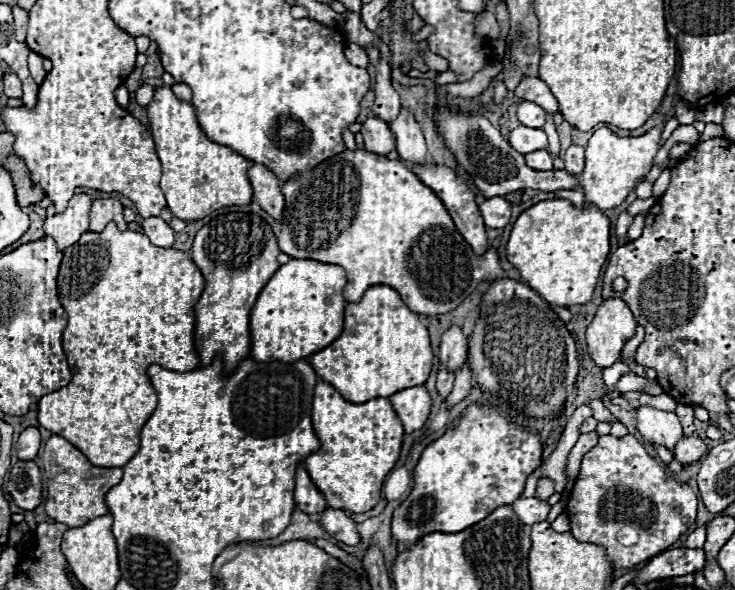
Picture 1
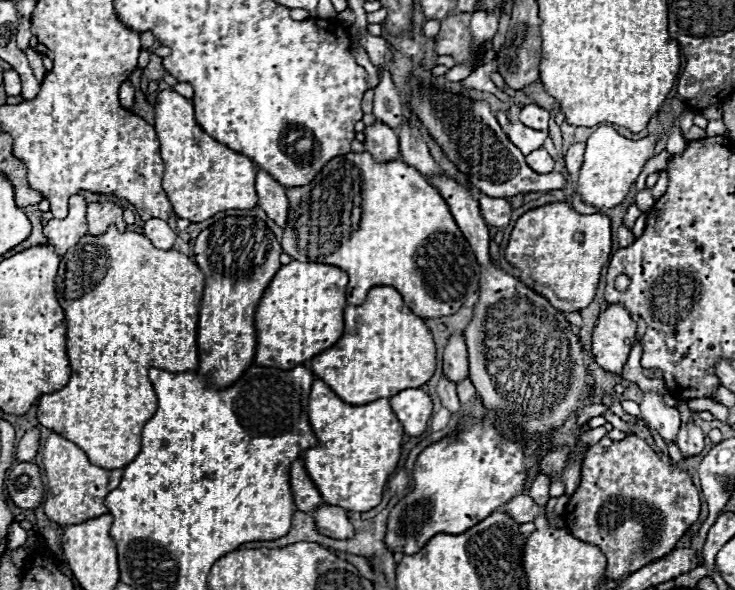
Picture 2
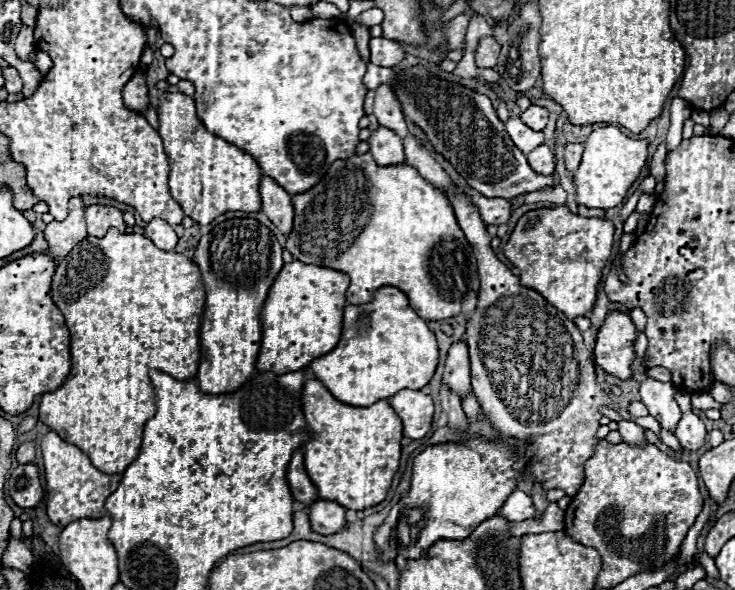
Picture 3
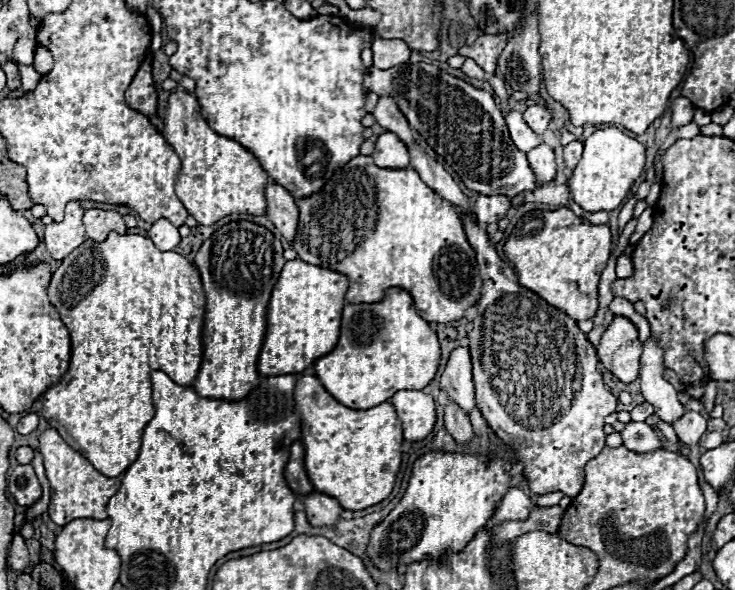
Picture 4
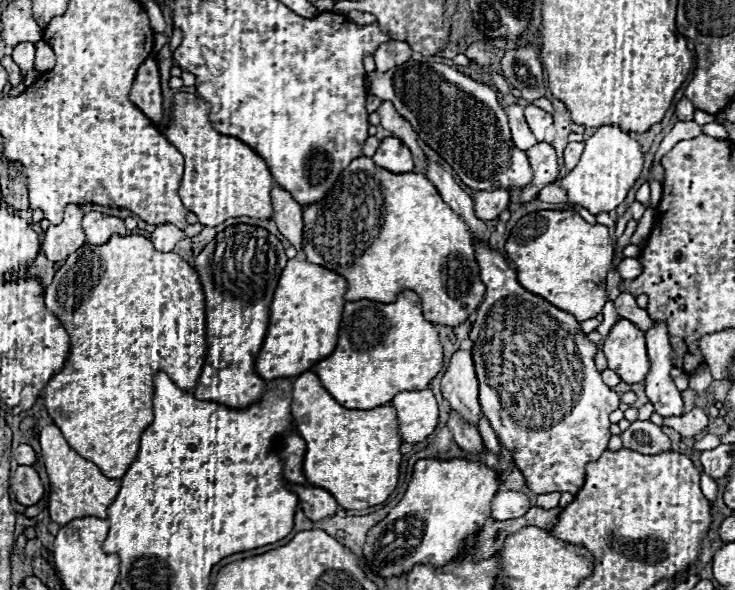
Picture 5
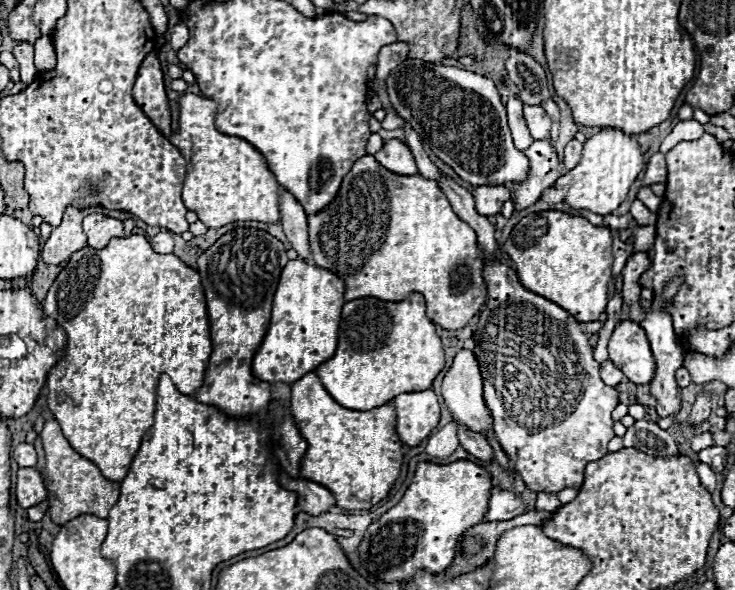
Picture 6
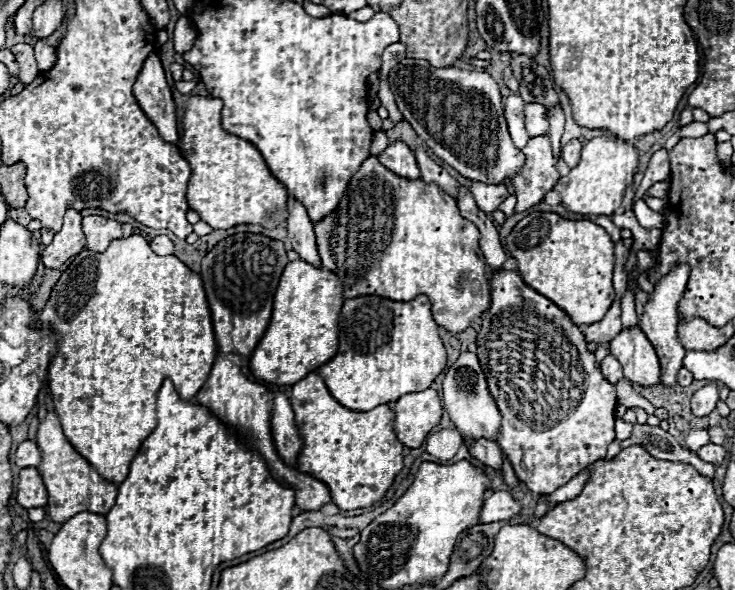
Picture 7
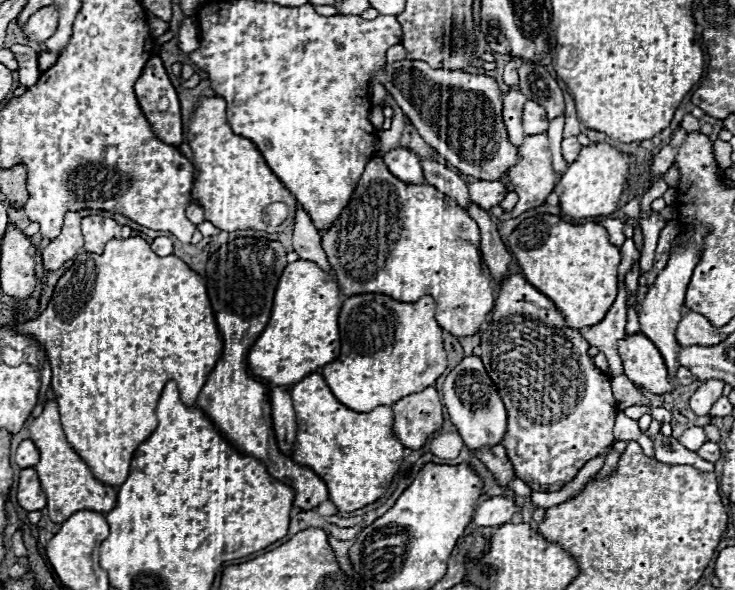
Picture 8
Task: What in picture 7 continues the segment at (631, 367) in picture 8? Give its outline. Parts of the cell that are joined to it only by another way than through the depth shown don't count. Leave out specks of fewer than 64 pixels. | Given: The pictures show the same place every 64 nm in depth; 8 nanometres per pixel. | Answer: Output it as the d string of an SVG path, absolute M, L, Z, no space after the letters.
M640 328L622 330L610 342L610 352L620 360L624 378L640 386L660 386L660 360L650 340Z

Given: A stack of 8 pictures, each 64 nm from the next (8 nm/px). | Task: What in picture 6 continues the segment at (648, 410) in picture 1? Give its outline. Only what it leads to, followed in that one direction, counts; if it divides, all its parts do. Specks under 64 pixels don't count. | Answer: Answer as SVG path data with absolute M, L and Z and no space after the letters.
M674 276L668 286L664 286L664 290L656 296L656 306L650 304L648 310L646 310L646 318L644 322L640 322L640 326L646 330L646 336L650 340L650 346L652 346L652 354L654 354L654 360L656 360L656 374L654 374L654 380L650 384L650 390L652 390L652 396L658 398L658 406L656 406L656 412L660 418L666 418L666 416L672 416L678 408L680 408L680 398L678 398L678 384L676 384L676 370L682 368L682 360L684 360L684 348L680 346L680 340L674 332L674 326L672 326L672 316L670 312L666 310L668 304L672 304L674 296L678 294L682 286L682 278L680 276Z

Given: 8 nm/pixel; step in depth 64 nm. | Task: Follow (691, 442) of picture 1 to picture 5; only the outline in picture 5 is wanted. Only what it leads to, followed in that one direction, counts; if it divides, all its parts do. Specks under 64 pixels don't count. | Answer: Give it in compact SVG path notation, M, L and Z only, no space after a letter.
M694 408L692 412L684 414L684 416L672 416L672 418L664 418L664 426L670 426L674 430L678 430L682 436L690 438L696 436L698 432L702 432L708 424L708 414L704 408Z

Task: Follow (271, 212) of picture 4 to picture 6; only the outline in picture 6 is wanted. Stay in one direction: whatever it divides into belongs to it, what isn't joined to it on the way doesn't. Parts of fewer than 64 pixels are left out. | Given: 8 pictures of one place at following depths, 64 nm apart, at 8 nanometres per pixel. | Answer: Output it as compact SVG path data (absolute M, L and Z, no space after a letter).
M280 190L280 214L282 214L280 222L284 234L290 240L292 248L298 252L302 260L314 264L310 252L310 240L308 240L308 216L304 208L296 202L296 198L284 190Z

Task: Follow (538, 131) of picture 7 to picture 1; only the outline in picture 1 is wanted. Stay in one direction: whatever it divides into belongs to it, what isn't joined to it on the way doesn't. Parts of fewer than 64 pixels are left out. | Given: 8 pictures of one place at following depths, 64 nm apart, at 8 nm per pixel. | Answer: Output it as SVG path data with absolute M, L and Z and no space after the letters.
M524 100L518 104L518 120L530 128L542 128L546 122L546 112L538 104Z

